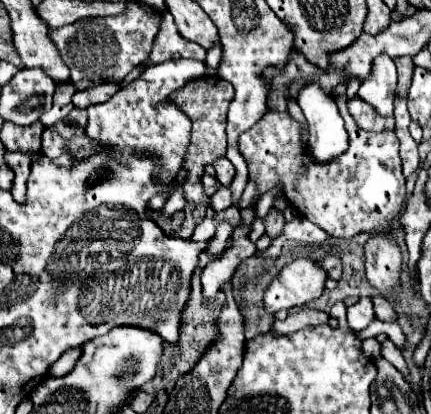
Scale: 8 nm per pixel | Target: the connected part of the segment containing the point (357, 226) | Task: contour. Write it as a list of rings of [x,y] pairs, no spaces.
[[[348,83],[340,85],[336,89],[334,101],[344,117],[346,129],[348,129],[348,139],[350,145],[346,153],[336,157],[336,161],[328,161],[328,165],[320,165],[318,161],[312,161],[308,157],[306,145],[302,143],[302,129],[304,125],[292,119],[286,111],[266,111],[260,121],[256,121],[248,131],[244,131],[238,139],[238,149],[242,157],[246,159],[248,165],[248,185],[238,201],[238,209],[248,209],[248,205],[254,205],[266,191],[272,187],[280,187],[290,201],[290,205],[308,221],[316,223],[324,231],[328,231],[334,237],[349,239],[358,233],[370,233],[370,241],[366,245],[366,277],[372,287],[376,287],[382,293],[394,293],[398,285],[398,275],[400,275],[400,263],[402,255],[400,249],[396,247],[394,241],[390,241],[382,231],[390,227],[390,221],[394,215],[400,213],[404,201],[406,201],[406,187],[404,187],[404,175],[402,175],[402,163],[398,155],[398,137],[394,131],[382,131],[382,133],[364,133],[356,121],[352,121],[352,115],[348,113],[346,107],[346,87]]]

